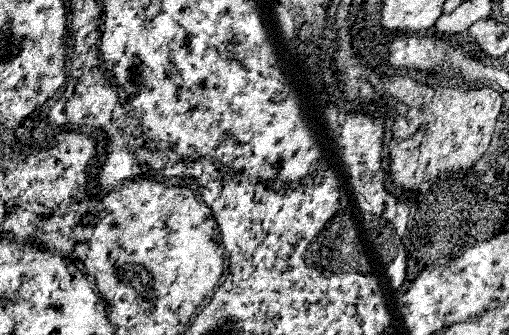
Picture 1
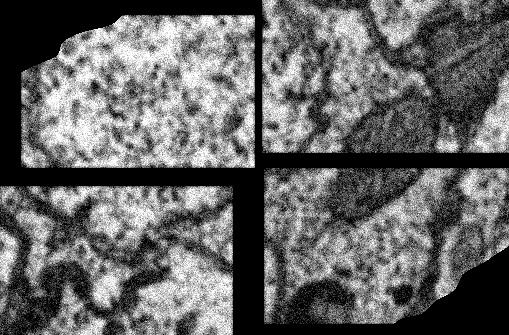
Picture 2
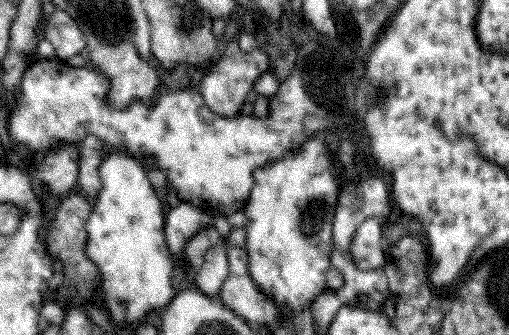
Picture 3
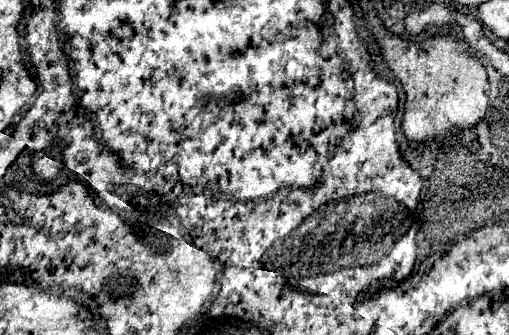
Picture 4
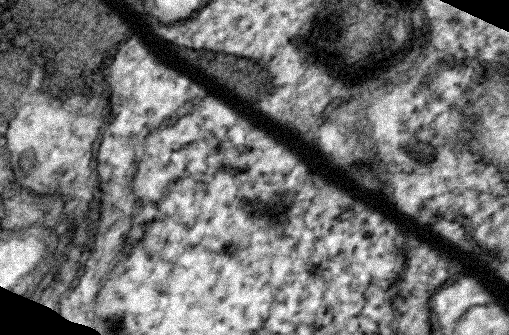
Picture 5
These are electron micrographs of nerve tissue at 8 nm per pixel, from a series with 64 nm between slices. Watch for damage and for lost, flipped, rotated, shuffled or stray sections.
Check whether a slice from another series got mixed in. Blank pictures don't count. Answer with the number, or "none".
3

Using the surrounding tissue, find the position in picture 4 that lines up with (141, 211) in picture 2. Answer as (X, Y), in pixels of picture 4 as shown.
(156, 122)

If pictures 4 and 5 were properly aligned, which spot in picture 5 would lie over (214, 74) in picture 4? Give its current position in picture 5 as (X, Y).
(260, 239)

